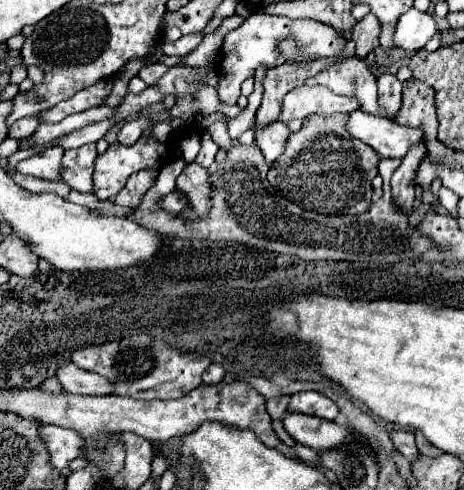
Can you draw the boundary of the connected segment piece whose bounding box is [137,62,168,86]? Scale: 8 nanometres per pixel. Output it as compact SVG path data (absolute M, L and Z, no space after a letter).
M151 63L145 65L137 74L148 86L153 85L159 77L167 71L168 67L162 63Z

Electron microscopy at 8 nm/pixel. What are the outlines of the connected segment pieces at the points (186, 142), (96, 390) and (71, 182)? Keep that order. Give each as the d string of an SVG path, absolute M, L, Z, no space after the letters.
M189 135L189 137L179 139L179 153L187 163L191 163L197 157L199 149L201 149L201 137L199 135Z
M73 363L59 365L57 379L63 391L67 393L79 393L79 395L111 395L113 393L113 387L105 377L79 369Z
M93 143L79 147L79 149L65 151L61 179L79 193L91 193L95 159L97 159L97 151L95 151Z

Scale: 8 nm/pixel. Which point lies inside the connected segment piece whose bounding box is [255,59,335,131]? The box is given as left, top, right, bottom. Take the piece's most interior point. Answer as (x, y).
(278, 81)

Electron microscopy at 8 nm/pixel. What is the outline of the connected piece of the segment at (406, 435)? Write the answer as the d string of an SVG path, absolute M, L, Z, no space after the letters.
M393 429L393 431L389 431L389 437L391 437L395 449L397 449L407 461L413 461L413 459L419 455L419 451L417 451L417 447L415 447L415 435L413 435L411 431Z

